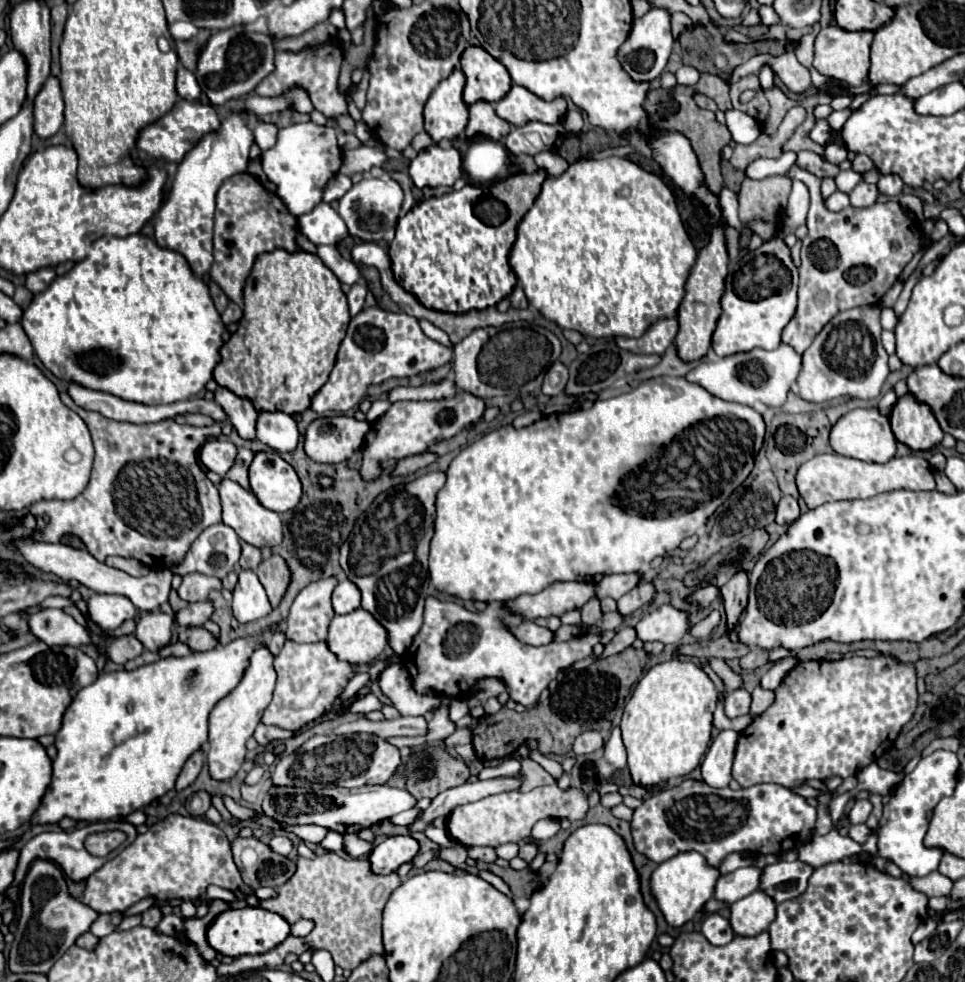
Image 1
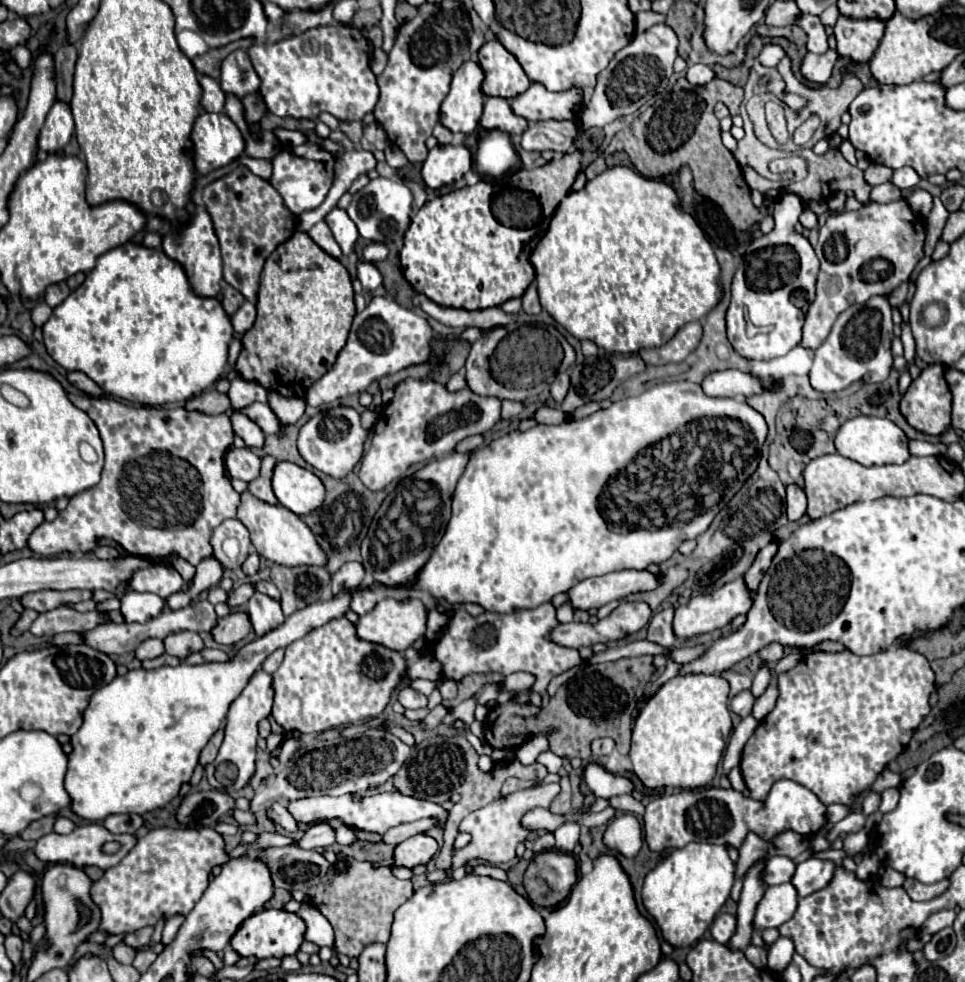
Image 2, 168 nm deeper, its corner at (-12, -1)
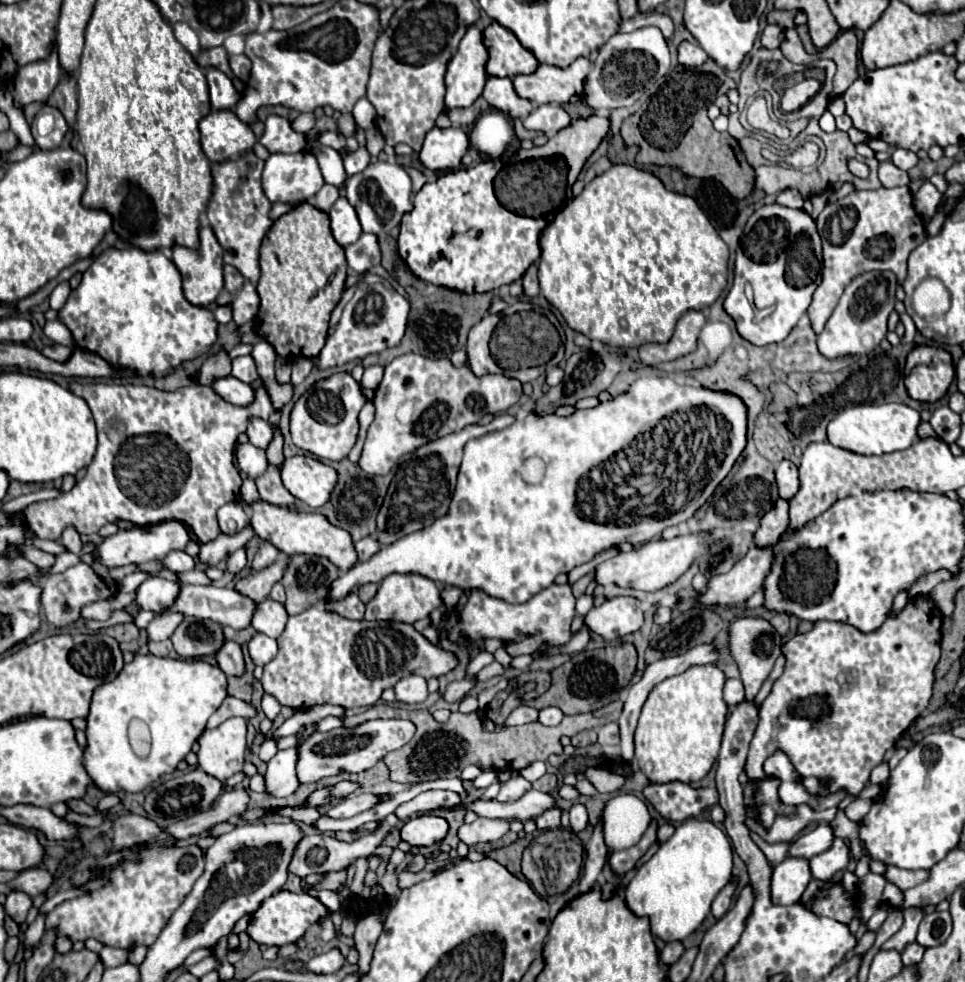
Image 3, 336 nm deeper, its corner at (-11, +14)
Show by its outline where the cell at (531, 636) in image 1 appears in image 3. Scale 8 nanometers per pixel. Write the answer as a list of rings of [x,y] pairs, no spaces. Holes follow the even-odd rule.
[[[616,596],[606,600],[602,606],[594,606],[586,616],[584,624],[588,630],[600,634],[606,640],[626,636],[642,626],[640,602],[632,596]]]

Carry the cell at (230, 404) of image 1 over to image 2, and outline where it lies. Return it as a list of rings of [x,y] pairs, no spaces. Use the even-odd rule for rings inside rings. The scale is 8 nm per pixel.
[[[235,377],[231,381],[231,389],[229,389],[229,399],[231,399],[231,405],[233,407],[247,407],[255,401],[261,401],[261,403],[267,403],[267,391],[265,387],[261,387],[259,383],[249,383],[247,379],[241,379],[241,377]]]

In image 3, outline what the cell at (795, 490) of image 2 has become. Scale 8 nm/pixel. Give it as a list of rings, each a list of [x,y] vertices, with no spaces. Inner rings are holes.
[[[784,460],[778,464],[776,468],[776,482],[778,482],[778,492],[780,492],[780,498],[784,500],[792,500],[798,490],[800,490],[800,478],[798,478],[798,468]]]

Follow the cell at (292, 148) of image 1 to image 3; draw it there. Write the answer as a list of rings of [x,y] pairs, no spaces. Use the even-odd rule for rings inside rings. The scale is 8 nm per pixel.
[[[310,150],[296,154],[270,154],[262,184],[272,202],[306,202],[324,186],[316,156]]]

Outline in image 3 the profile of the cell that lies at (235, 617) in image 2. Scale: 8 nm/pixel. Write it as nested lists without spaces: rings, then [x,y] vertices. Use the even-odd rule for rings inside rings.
[[[282,554],[282,556],[276,560],[276,564],[260,570],[260,572],[254,572],[254,574],[250,574],[250,576],[246,576],[246,578],[240,578],[240,580],[234,584],[234,590],[258,604],[260,600],[266,600],[266,598],[268,598],[272,584],[282,578],[286,564],[288,564],[288,556]]]

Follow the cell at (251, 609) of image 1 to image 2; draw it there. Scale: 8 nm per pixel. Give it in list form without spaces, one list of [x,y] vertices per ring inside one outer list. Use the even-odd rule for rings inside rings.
[[[255,593],[249,599],[247,607],[249,607],[249,617],[251,617],[253,631],[257,637],[277,629],[285,621],[281,605],[263,593]]]

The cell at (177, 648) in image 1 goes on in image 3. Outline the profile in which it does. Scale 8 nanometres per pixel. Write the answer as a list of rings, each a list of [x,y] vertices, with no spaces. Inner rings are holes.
[[[226,640],[222,647],[215,653],[214,658],[218,662],[218,666],[228,674],[242,674],[244,672],[244,660],[242,660],[242,650],[236,642]]]

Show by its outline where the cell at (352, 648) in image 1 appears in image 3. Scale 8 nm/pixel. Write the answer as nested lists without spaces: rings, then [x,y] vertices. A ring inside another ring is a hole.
[[[392,574],[380,582],[376,596],[366,604],[366,620],[392,620],[414,624],[416,620],[426,618],[434,608],[442,604],[440,588],[420,574]]]

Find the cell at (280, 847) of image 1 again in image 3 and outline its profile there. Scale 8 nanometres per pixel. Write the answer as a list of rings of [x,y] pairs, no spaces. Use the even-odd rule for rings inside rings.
[[[358,794],[358,796],[352,796],[352,798],[346,798],[342,800],[340,804],[334,804],[328,808],[326,816],[328,818],[336,818],[336,820],[344,820],[344,818],[352,818],[368,808],[372,808],[376,804],[376,794]]]

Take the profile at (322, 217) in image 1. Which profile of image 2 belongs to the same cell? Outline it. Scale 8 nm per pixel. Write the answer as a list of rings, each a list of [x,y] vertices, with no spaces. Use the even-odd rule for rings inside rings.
[[[335,207],[335,209],[325,217],[325,221],[329,223],[329,227],[331,227],[331,231],[333,231],[333,237],[335,237],[335,241],[339,243],[341,253],[343,253],[343,255],[349,255],[349,253],[353,251],[353,247],[355,247],[357,237],[359,237],[357,225],[351,221],[351,217],[347,215],[347,211],[345,211],[345,209],[339,209],[339,207]]]

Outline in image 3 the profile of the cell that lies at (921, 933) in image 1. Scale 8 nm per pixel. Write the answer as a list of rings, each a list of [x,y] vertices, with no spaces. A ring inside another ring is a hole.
[[[916,941],[907,945],[903,954],[901,954],[901,960],[904,966],[912,966],[914,963],[919,963],[922,959],[926,948],[919,945]]]

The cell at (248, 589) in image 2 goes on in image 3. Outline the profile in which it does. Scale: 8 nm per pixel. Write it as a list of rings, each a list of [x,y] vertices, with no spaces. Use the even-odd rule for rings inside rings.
[[[262,544],[260,550],[256,552],[256,558],[252,560],[252,572],[268,568],[270,564],[276,562],[276,558],[278,558],[278,550],[272,548],[272,544]]]

